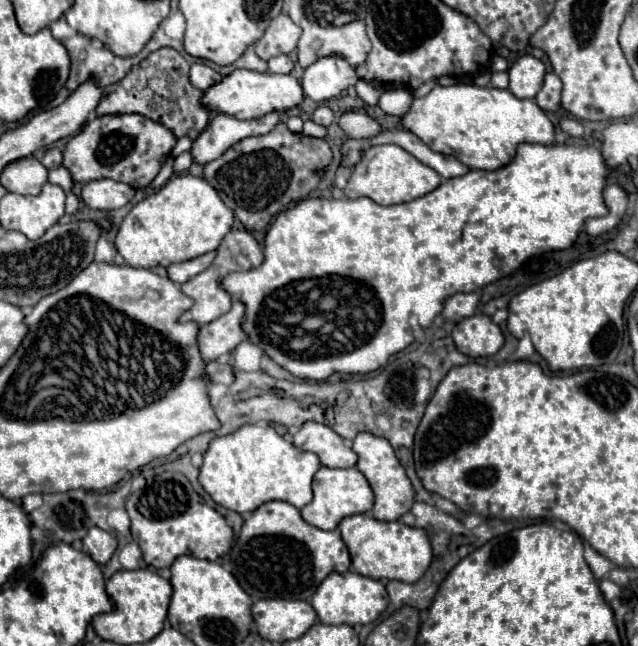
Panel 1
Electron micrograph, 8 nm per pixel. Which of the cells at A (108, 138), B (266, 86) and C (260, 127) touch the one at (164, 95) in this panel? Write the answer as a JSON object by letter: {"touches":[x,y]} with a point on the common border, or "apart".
{"A":{"touches":[145,117]},"B":{"touches":[205,105]},"C":{"touches":[205,127]}}

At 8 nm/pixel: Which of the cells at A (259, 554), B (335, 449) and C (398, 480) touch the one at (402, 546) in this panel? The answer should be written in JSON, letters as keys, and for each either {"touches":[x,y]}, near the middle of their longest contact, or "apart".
{"A":{"touches":[346,546]},"B":"apart","C":{"touches":[382,520]}}

